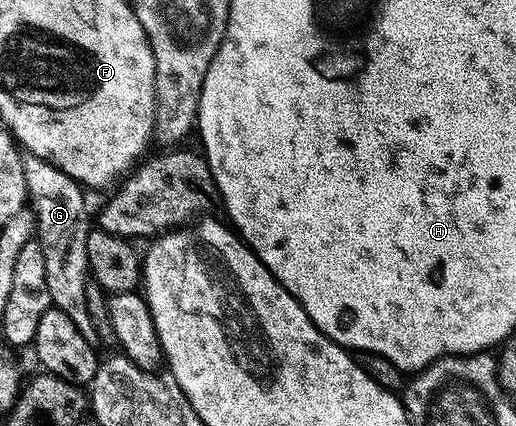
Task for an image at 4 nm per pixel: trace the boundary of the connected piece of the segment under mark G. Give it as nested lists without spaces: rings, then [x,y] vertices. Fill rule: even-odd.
[[[24,154],[23,168],[25,169],[29,207],[35,216],[35,235],[41,245],[41,253],[45,253],[45,282],[49,285],[54,310],[65,313],[65,317],[69,317],[69,321],[73,321],[73,325],[81,329],[81,337],[94,340],[96,338],[95,329],[85,307],[85,289],[89,280],[85,245],[89,224],[87,224],[87,199],[83,196],[84,188],[59,167],[55,167],[49,161],[36,155]]]

